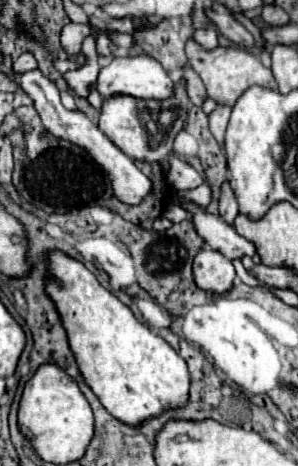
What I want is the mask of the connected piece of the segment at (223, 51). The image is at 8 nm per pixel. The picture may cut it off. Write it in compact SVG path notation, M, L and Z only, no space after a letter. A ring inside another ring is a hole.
M188 40L186 42L186 56L188 56L188 62L194 68L194 72L202 78L202 82L204 82L204 86L208 90L208 96L216 104L224 104L224 106L232 108L236 104L236 100L250 86L262 86L262 88L276 90L276 80L272 76L272 70L264 68L262 62L254 54L250 54L246 50L224 48L224 46L218 46L214 50L202 50L202 46L198 42Z

